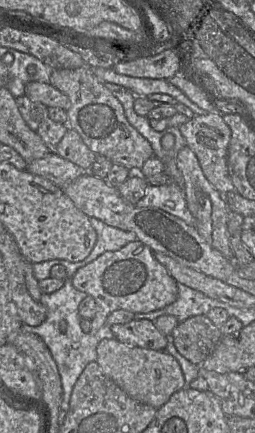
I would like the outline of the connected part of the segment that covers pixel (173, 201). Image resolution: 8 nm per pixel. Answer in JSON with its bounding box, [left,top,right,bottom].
[136,183,195,225]

